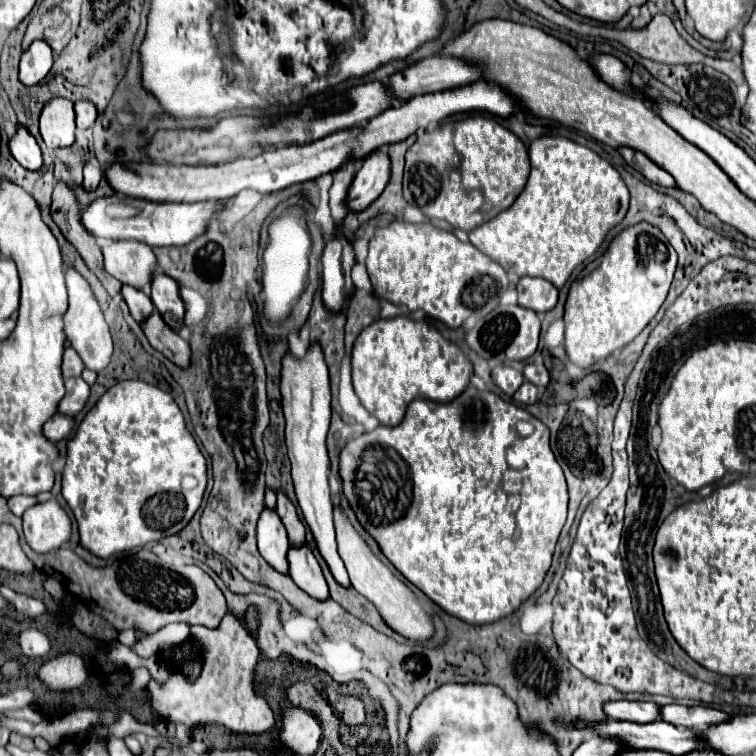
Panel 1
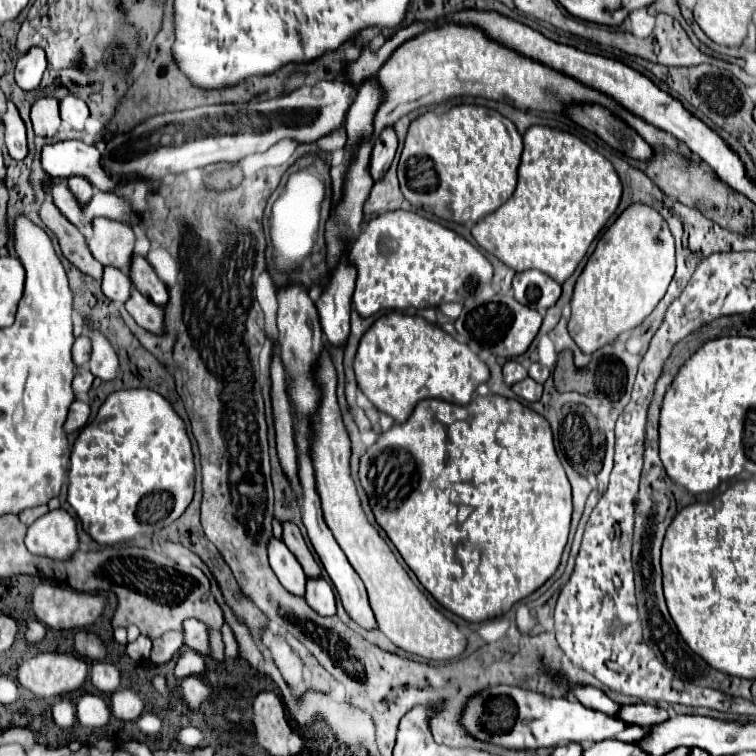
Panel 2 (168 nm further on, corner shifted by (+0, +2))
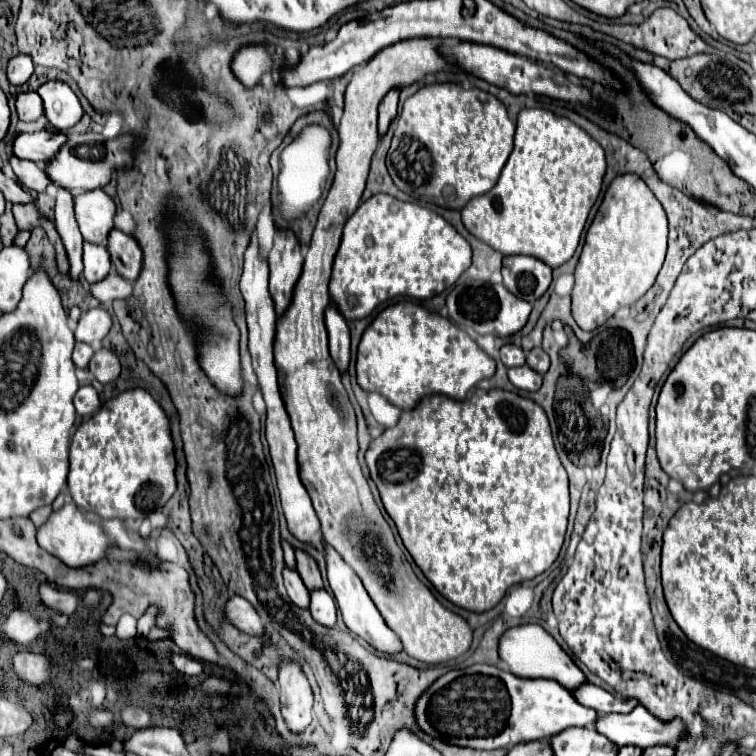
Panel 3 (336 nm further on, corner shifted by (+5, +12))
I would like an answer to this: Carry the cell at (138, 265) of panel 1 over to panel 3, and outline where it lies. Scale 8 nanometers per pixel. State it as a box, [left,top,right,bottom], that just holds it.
[73,190,115,244]

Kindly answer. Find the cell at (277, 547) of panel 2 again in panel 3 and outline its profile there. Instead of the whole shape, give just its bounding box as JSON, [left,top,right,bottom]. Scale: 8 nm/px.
[283,568,309,610]

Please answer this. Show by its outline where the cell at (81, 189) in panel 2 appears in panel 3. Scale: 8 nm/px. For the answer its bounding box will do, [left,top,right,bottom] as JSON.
[55,188,83,280]

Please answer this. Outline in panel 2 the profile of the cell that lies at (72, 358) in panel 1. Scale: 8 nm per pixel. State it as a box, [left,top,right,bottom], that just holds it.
[72,336,90,366]

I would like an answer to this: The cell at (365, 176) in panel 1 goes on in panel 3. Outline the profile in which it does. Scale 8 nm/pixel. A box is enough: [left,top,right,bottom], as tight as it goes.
[379,88,399,134]

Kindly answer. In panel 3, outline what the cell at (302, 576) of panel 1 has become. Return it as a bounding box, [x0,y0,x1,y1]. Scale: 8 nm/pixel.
[311,590,337,628]

